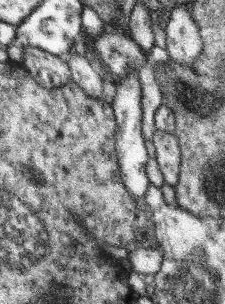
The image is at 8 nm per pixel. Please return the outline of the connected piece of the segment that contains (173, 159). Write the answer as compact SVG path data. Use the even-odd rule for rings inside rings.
M155 130L152 140L155 145L155 158L166 184L176 188L180 182L183 167L183 149L180 139L174 133Z

